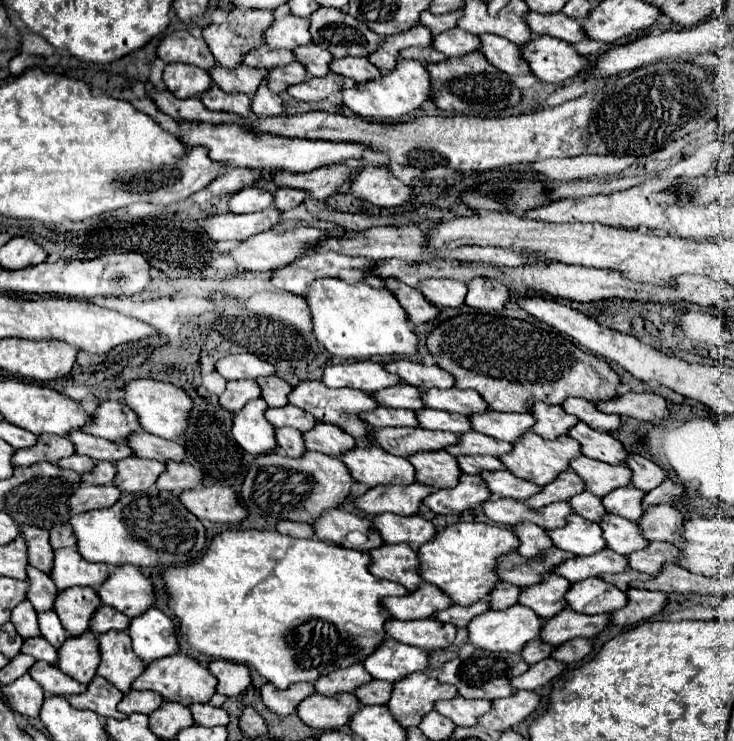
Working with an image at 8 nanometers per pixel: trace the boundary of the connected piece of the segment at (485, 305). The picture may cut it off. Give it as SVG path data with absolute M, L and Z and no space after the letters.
M476 276L468 280L466 288L468 288L466 304L480 312L496 312L504 308L504 302L510 296L510 290L506 284L484 276Z

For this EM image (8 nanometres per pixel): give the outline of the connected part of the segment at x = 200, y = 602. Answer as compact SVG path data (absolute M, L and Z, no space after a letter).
M224 530L210 540L210 546L204 550L204 554L194 564L164 568L160 578L164 582L168 608L172 610L172 616L176 618L178 636L188 642L188 646L194 654L206 654L212 658L246 664L246 666L258 670L258 674L264 676L268 682L272 682L276 688L284 690L294 682L316 682L326 672L362 662L374 650L374 646L386 638L386 632L382 626L384 626L384 620L390 616L388 616L388 612L382 610L380 600L384 596L404 596L404 594L408 594L408 590L396 582L386 582L386 580L372 576L368 572L368 564L370 564L370 556L366 552L346 550L342 546L320 542L316 538L292 538L292 536L284 536L276 530Z

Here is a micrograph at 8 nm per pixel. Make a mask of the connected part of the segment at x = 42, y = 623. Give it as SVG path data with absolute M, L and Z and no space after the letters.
M48 610L48 612L38 612L38 628L42 638L46 638L50 644L54 644L54 648L60 648L62 640L66 640L66 630L62 630L62 624L58 620L58 616Z

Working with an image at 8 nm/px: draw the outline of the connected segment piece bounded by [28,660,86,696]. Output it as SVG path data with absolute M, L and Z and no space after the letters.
M38 660L30 672L28 672L42 688L46 694L58 694L58 696L70 696L70 694L78 694L86 690L86 684L74 680L72 676L64 674L58 666L48 664Z

